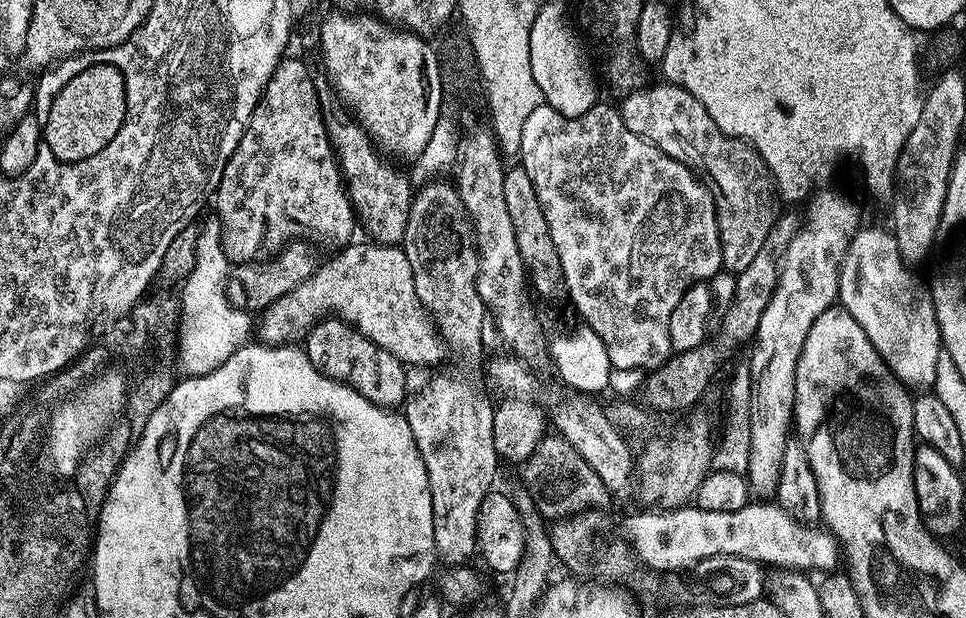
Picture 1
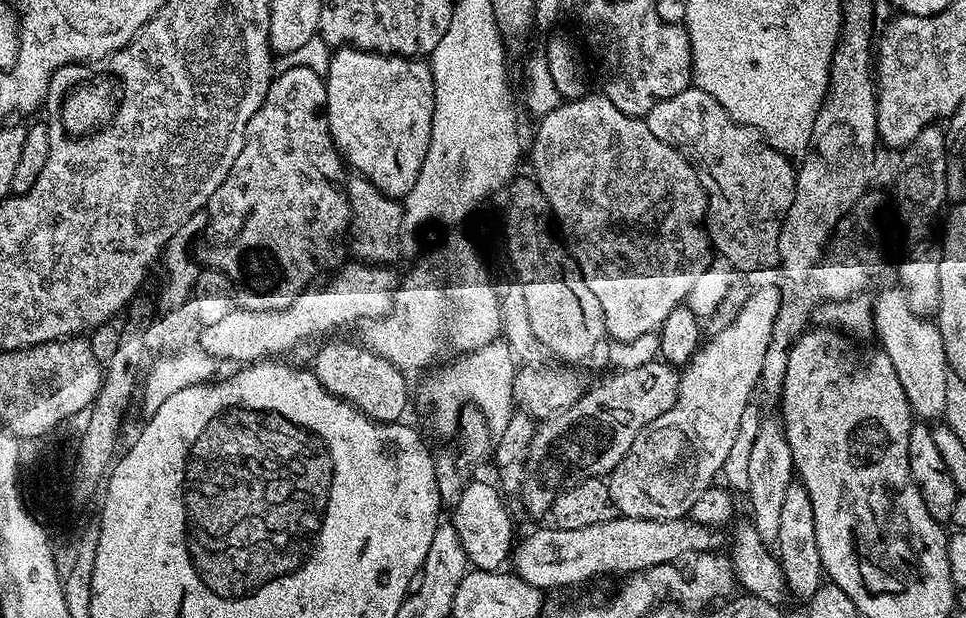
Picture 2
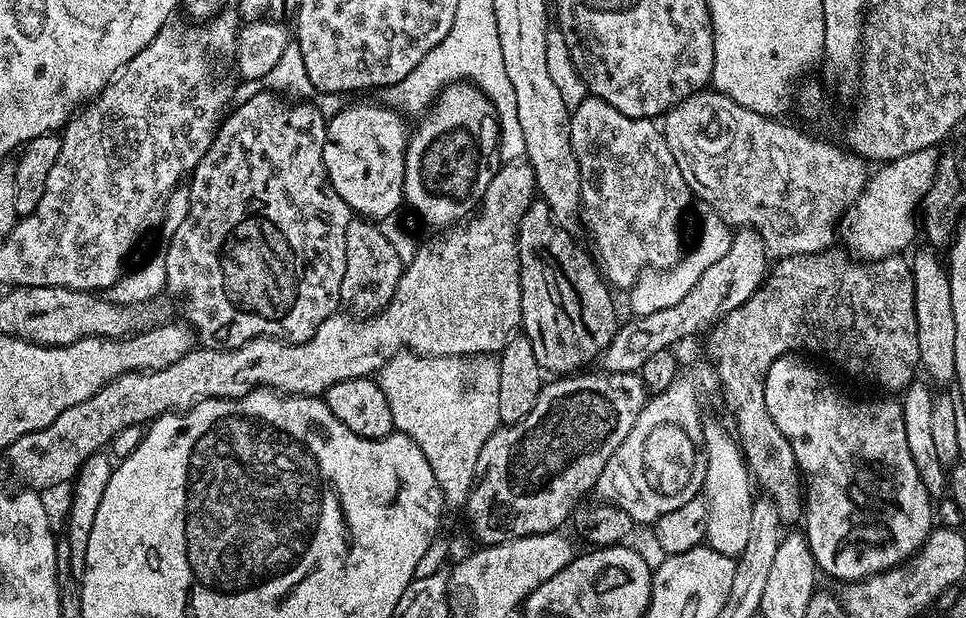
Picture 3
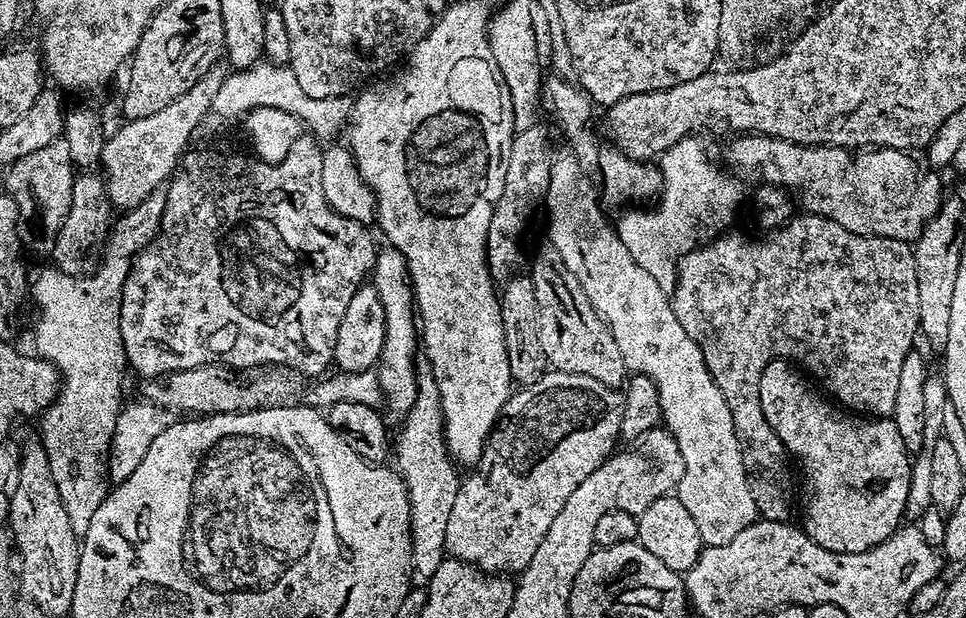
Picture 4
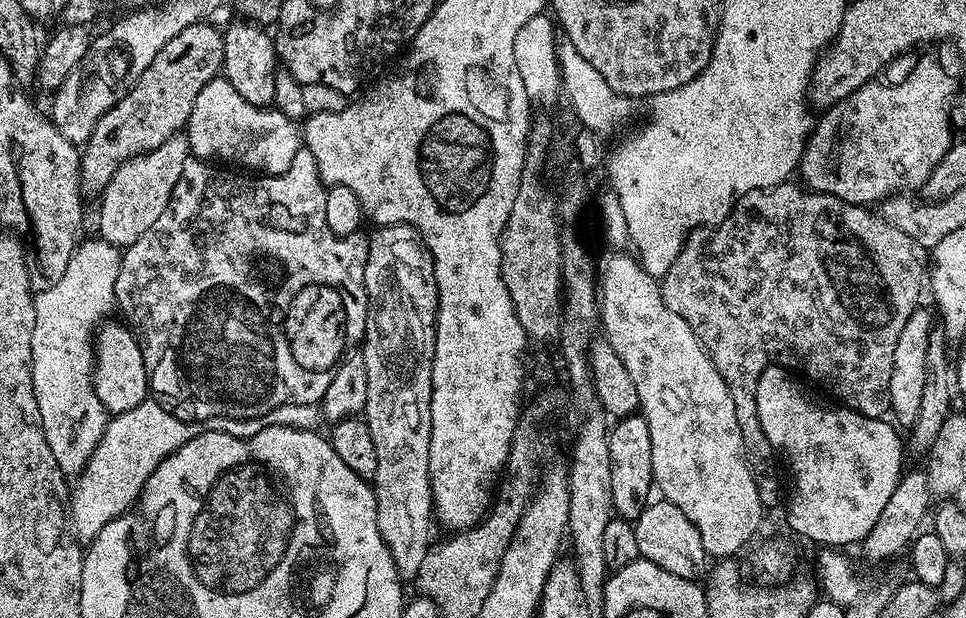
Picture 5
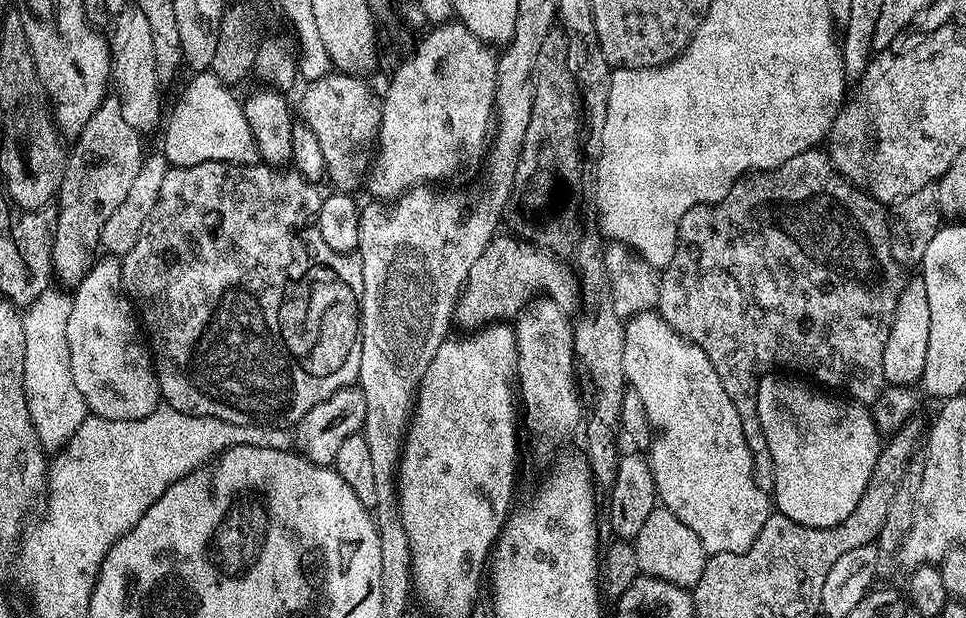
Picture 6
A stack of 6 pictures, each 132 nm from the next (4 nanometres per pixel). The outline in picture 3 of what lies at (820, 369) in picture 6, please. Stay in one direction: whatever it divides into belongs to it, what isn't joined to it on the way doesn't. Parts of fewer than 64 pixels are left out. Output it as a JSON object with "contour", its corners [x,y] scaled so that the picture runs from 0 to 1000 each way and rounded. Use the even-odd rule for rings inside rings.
{"contour":[[[850,405],[840,411],[830,414],[814,414],[806,422],[807,427],[798,435],[797,445],[794,448],[793,458],[783,471],[768,495],[764,495],[764,502],[756,502],[756,508],[752,508],[737,526],[732,539],[733,549],[733,576],[741,587],[741,608],[745,613],[745,634],[749,639],[749,654],[754,659],[754,667],[758,672],[758,680],[762,684],[760,691],[760,704],[765,717],[766,728],[770,735],[770,746],[774,751],[774,762],[782,782],[785,785],[786,794],[792,803],[796,803],[801,812],[801,819],[805,819],[805,838],[808,850],[824,851],[829,846],[832,832],[832,817],[834,814],[833,798],[830,794],[830,772],[825,759],[824,744],[820,736],[814,735],[814,720],[810,696],[805,696],[805,689],[801,689],[801,676],[797,676],[797,663],[793,663],[793,644],[791,642],[791,620],[793,618],[793,605],[797,605],[797,592],[806,579],[806,576],[815,576],[817,573],[827,571],[828,563],[837,563],[841,570],[846,570],[849,576],[854,576],[857,583],[862,583],[872,600],[878,608],[883,608],[886,615],[895,615],[899,621],[904,621],[907,628],[912,628],[915,638],[932,638],[937,628],[943,625],[949,613],[948,602],[952,595],[952,574],[950,573],[950,521],[946,515],[946,450],[944,448],[944,429],[939,419],[935,421],[935,413],[918,414],[912,421],[904,421],[902,424],[882,424],[886,427],[877,427],[874,421],[864,421],[857,409],[857,405]]]}

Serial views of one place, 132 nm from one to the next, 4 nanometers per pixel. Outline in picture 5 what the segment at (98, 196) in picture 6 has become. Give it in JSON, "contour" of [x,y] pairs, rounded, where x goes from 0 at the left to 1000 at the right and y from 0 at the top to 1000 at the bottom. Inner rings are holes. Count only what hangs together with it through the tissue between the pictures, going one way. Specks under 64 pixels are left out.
{"contour":[[[208,36],[193,42],[188,55],[180,55],[164,94],[147,113],[145,123],[136,131],[137,144],[125,154],[124,163],[97,204],[91,231],[83,249],[83,303],[88,312],[107,312],[126,267],[139,252],[168,236],[177,220],[192,212],[197,178],[213,133],[225,128],[232,108],[232,60],[229,47],[219,36]]]}

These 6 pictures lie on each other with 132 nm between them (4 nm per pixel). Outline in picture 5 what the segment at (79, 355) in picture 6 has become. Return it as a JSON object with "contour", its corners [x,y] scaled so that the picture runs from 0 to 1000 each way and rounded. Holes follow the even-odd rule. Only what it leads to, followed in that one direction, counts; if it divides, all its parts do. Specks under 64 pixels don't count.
{"contour":[[[105,523],[97,544],[97,600],[95,617],[101,638],[101,650],[116,673],[130,670],[130,663],[139,663],[148,647],[154,646],[153,600],[147,579],[145,557],[131,524]]]}

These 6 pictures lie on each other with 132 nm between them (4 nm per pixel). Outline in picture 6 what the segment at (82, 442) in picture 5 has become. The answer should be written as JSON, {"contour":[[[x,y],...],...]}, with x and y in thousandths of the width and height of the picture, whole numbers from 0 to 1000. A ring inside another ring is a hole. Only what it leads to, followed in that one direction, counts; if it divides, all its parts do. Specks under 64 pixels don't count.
{"contour":[[[52,463],[34,492],[28,494],[24,506],[27,534],[27,592],[25,594],[25,623],[31,676],[37,691],[41,718],[47,728],[61,728],[77,709],[81,689],[93,672],[85,638],[81,638],[81,625],[77,625],[77,605],[72,605],[72,560],[68,553],[68,521],[72,521],[72,502],[76,481],[70,479],[61,464]]]}

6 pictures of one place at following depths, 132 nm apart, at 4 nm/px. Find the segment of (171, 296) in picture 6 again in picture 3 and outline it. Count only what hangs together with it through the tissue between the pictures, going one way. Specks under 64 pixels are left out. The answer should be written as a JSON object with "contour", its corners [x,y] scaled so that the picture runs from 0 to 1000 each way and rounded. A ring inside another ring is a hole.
{"contour":[[[281,146],[272,147],[263,150],[248,170],[245,167],[233,186],[217,243],[213,243],[209,262],[197,282],[199,298],[194,299],[197,340],[188,358],[188,366],[184,366],[184,372],[180,372],[173,383],[174,408],[169,409],[170,458],[173,471],[178,471],[182,479],[190,479],[190,505],[196,518],[194,523],[202,549],[213,563],[245,563],[268,544],[285,544],[286,549],[297,550],[300,557],[312,557],[326,540],[329,528],[337,521],[337,515],[346,510],[353,490],[354,443],[358,443],[358,372],[366,346],[360,338],[358,327],[350,320],[333,262],[337,189],[328,178],[326,167],[303,165]]]}

